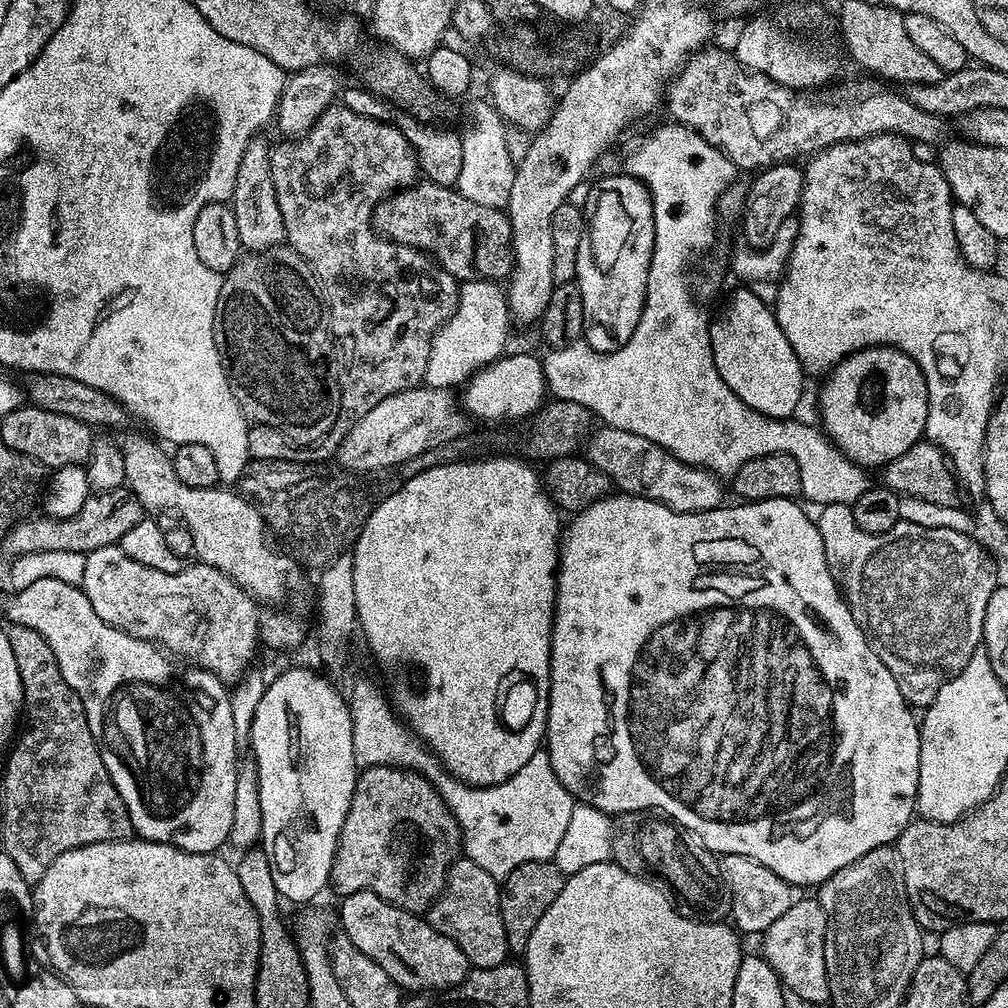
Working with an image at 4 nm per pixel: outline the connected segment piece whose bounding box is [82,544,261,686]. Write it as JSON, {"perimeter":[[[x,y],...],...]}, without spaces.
{"perimeter":[[[119,544],[102,546],[87,553],[84,561],[86,570],[82,587],[102,622],[139,640],[148,640],[189,665],[205,668],[229,686],[235,685],[248,672],[250,662],[256,656],[256,643],[260,640],[261,605],[222,570],[199,562],[189,563],[181,572],[154,570],[142,566],[142,562],[134,562],[134,558],[127,556]]]}

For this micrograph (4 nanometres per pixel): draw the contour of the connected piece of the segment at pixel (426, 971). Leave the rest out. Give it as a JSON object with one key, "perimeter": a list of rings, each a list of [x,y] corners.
{"perimeter":[[[355,892],[343,897],[339,903],[340,924],[344,927],[341,928],[343,935],[348,936],[350,942],[354,942],[354,946],[358,946],[358,950],[366,954],[366,958],[374,958],[374,962],[378,962],[378,966],[382,966],[382,970],[386,970],[386,974],[390,974],[392,981],[400,985],[401,989],[447,990],[461,984],[468,977],[470,965],[467,954],[461,950],[458,942],[434,930],[434,926],[430,926],[423,915],[388,904],[373,892]]]}

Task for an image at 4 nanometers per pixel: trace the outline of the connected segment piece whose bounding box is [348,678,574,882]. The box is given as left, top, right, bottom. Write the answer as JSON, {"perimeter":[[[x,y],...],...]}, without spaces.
{"perimeter":[[[358,678],[352,696],[348,700],[348,708],[351,710],[354,760],[357,769],[390,766],[407,768],[409,772],[416,772],[419,776],[426,777],[438,790],[440,797],[446,802],[460,826],[463,855],[469,860],[478,862],[478,866],[482,866],[482,870],[486,870],[486,874],[493,876],[497,882],[505,880],[511,872],[518,870],[518,866],[526,862],[542,862],[555,857],[558,842],[562,842],[563,836],[566,835],[566,825],[570,822],[574,798],[568,793],[566,786],[562,786],[558,774],[554,774],[554,766],[547,751],[536,752],[534,758],[530,758],[530,762],[526,762],[526,766],[522,766],[518,774],[506,778],[506,782],[479,788],[451,775],[448,767],[432,753],[432,749],[421,743],[416,733],[397,716],[393,707],[391,710],[387,700],[374,683]]]}

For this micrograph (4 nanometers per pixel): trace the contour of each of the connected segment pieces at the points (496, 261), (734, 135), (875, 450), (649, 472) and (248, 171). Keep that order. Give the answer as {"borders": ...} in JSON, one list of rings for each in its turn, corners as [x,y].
{"borders":[[[[417,182],[401,188],[399,192],[376,205],[374,226],[386,238],[417,248],[420,252],[427,252],[437,264],[456,277],[457,281],[504,282],[512,275],[512,224],[507,215],[501,209],[470,202],[470,198],[457,192],[455,187],[443,188],[431,182]]],[[[705,46],[685,62],[682,71],[675,76],[666,89],[666,105],[673,121],[684,124],[698,132],[708,143],[724,152],[726,158],[737,169],[756,168],[763,170],[774,164],[795,161],[796,156],[811,157],[824,148],[835,144],[845,144],[851,140],[861,140],[890,132],[893,136],[902,136],[909,141],[930,143],[940,146],[949,139],[949,121],[935,116],[908,101],[907,95],[891,92],[888,88],[879,88],[871,79],[860,80],[849,88],[836,88],[830,92],[812,90],[807,94],[797,94],[791,88],[783,88],[778,82],[761,72],[752,72],[745,68],[731,51],[724,48]]],[[[863,348],[823,377],[820,420],[829,441],[853,464],[879,469],[924,436],[928,387],[917,364],[897,348]]],[[[597,427],[586,441],[586,459],[605,472],[621,493],[665,504],[675,512],[705,512],[725,503],[721,477],[707,468],[682,462],[662,446],[650,442],[650,438],[630,434],[630,430]]],[[[253,138],[246,146],[230,201],[232,213],[238,222],[241,249],[249,253],[265,252],[267,248],[283,245],[286,240],[282,210],[278,210],[278,194],[274,194],[270,144],[260,139]]]]}

